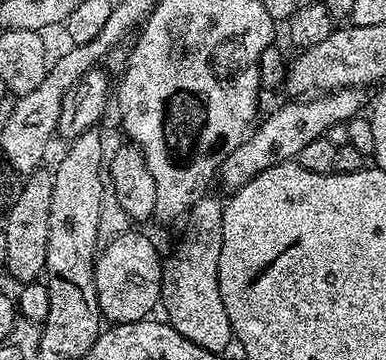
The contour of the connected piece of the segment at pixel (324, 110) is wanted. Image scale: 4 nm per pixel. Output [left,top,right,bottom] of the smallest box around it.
[219,89,366,191]

